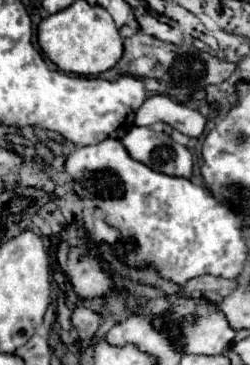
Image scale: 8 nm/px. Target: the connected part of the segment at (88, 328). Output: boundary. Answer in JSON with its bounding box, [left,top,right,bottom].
[71,307,99,349]

